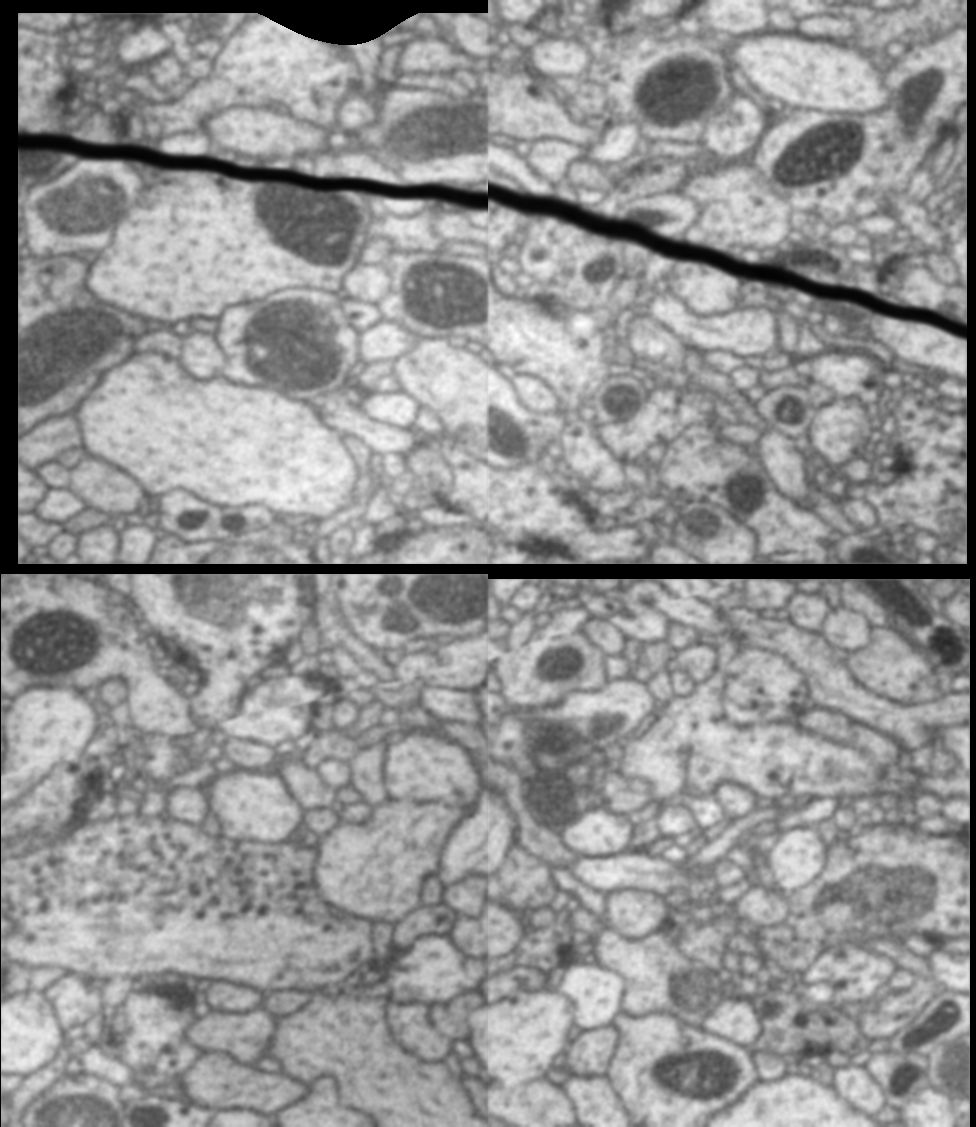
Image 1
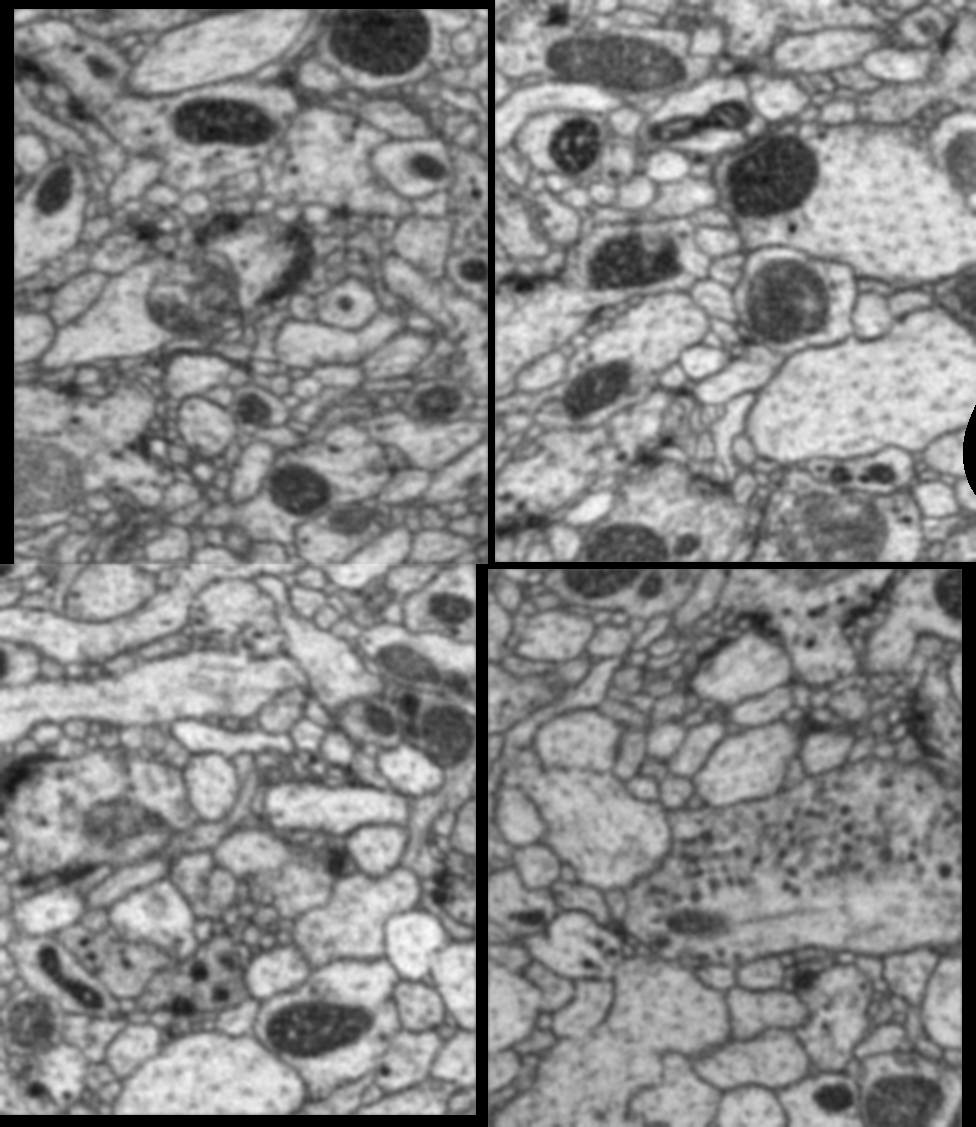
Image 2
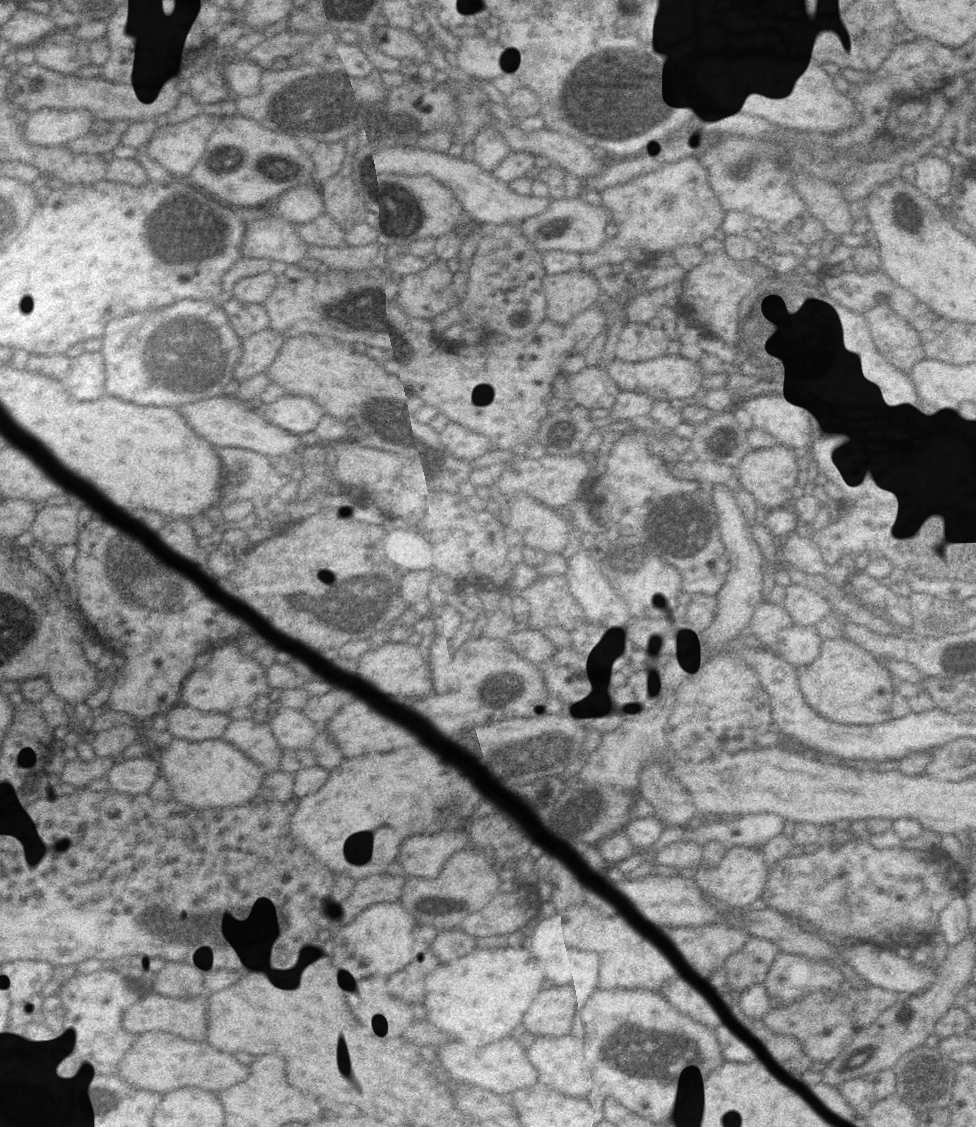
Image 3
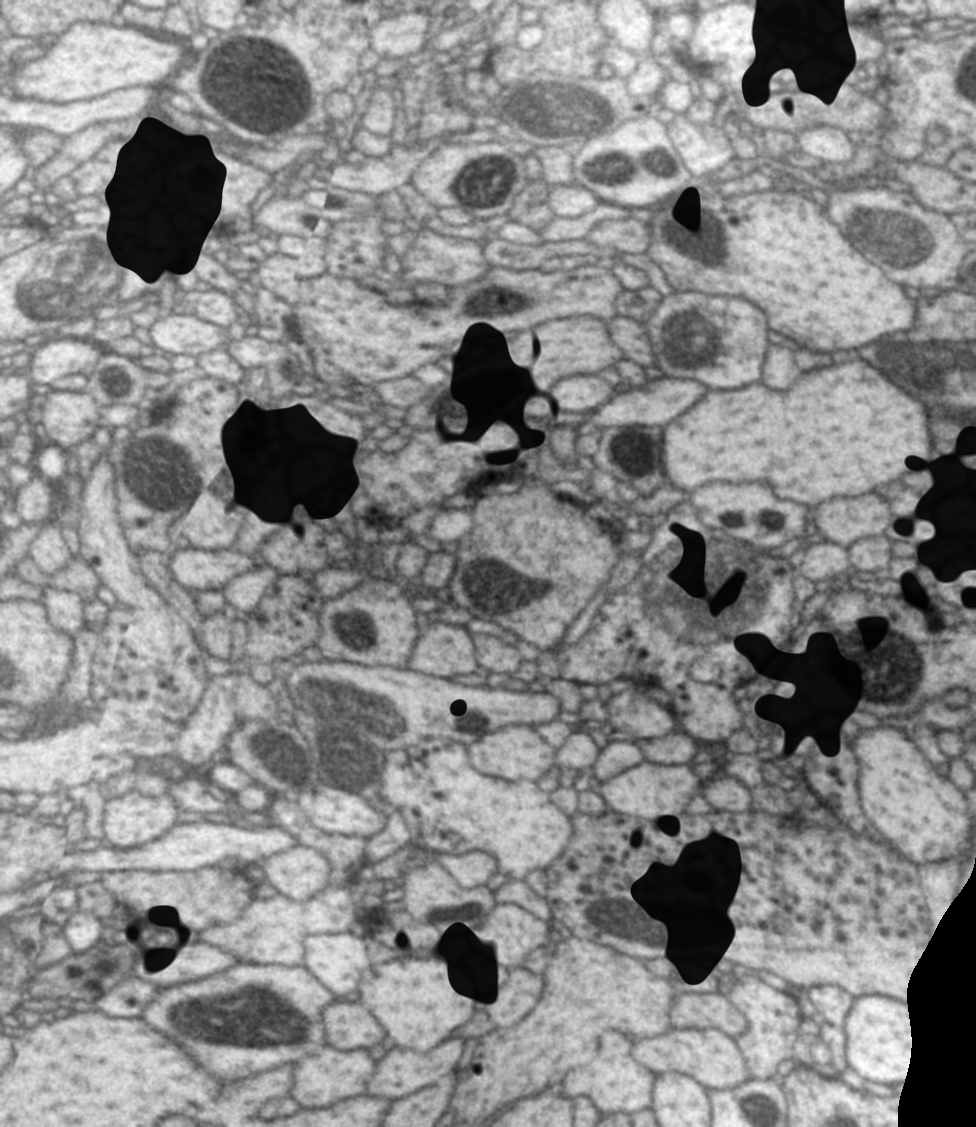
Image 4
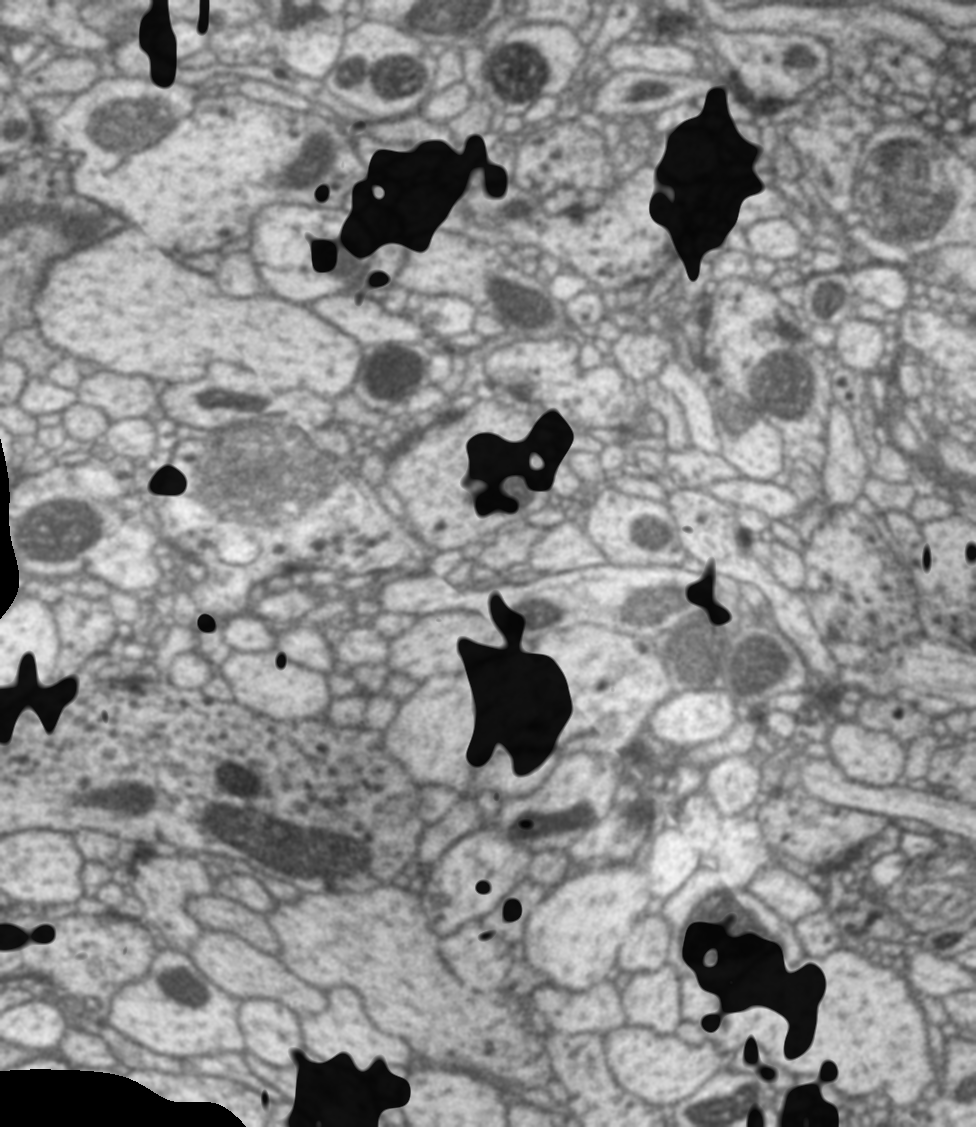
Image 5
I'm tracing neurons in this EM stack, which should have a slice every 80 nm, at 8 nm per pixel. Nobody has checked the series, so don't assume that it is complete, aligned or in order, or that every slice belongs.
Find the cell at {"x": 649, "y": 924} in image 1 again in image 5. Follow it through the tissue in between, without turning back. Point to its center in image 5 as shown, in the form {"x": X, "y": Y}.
{"x": 735, "y": 784}

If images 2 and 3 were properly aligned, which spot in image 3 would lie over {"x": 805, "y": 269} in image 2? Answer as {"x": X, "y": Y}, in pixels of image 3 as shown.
{"x": 161, "y": 324}

